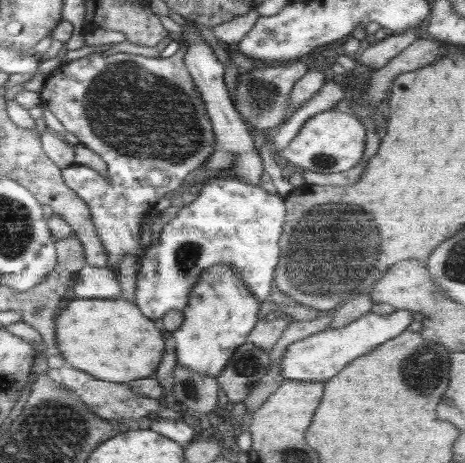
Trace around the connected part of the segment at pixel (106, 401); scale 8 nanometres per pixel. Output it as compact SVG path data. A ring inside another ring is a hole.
M65 363L62 368L51 368L45 372L53 381L56 381L63 386L69 387L81 400L85 400L85 404L89 406L94 413L97 413L101 419L109 419L109 421L117 421L117 424L123 423L129 427L129 430L134 431L139 428L139 419L143 416L149 416L151 412L159 413L161 415L168 414L161 408L159 399L149 398L143 394L137 394L130 388L130 384L125 383L111 383L108 381L98 380L77 370L71 368L69 363Z

